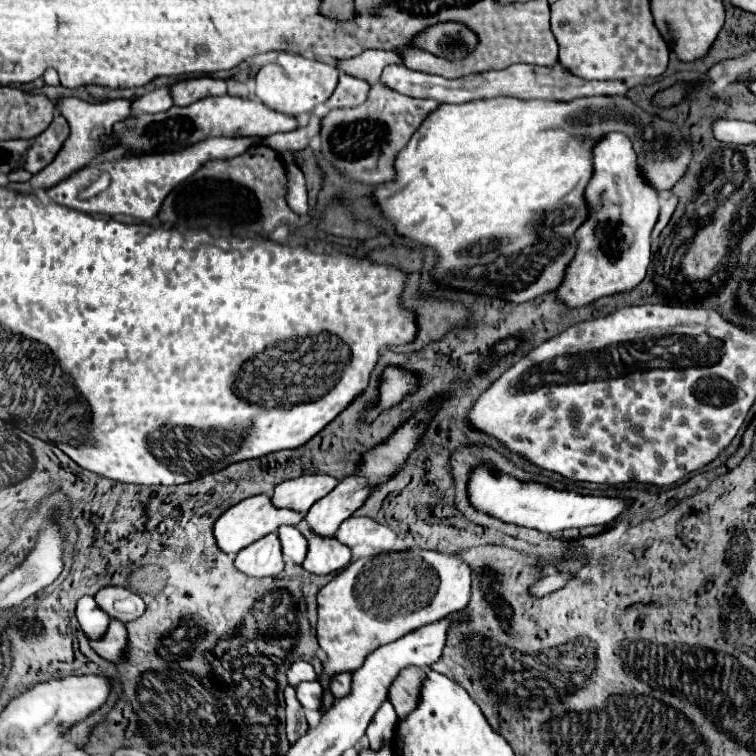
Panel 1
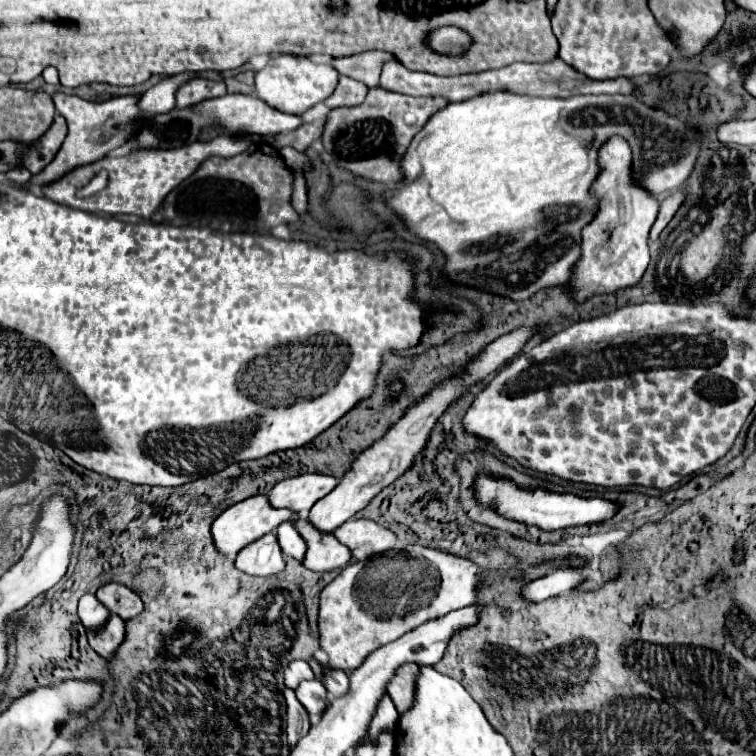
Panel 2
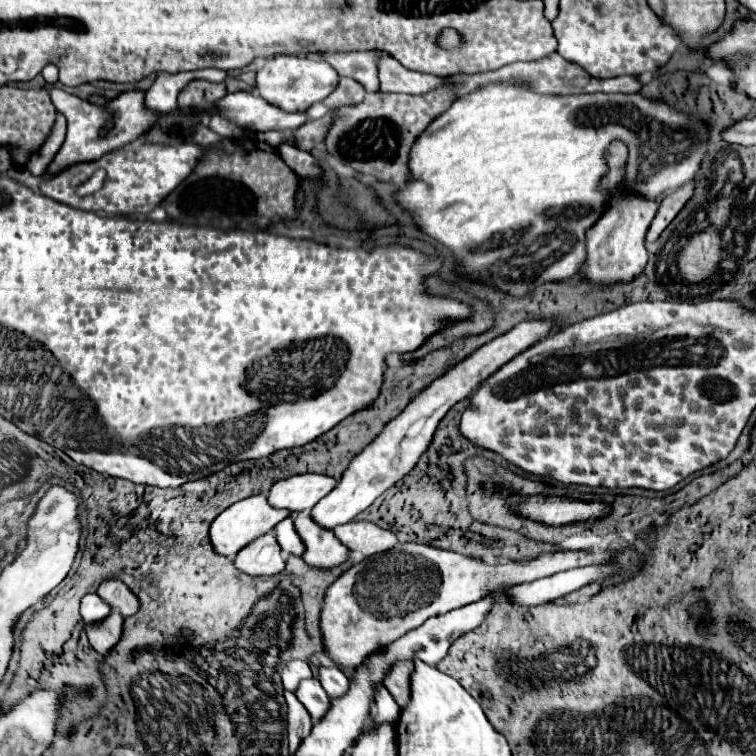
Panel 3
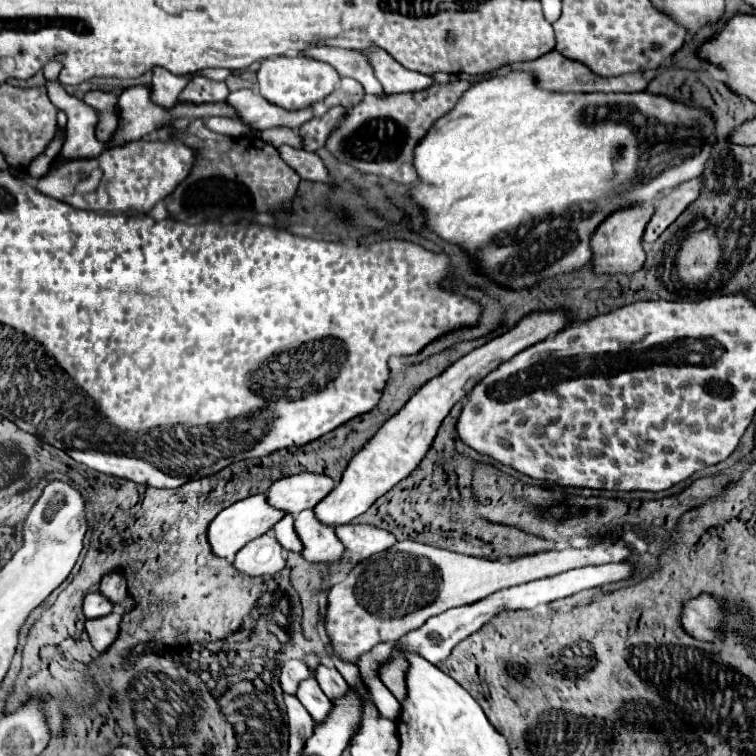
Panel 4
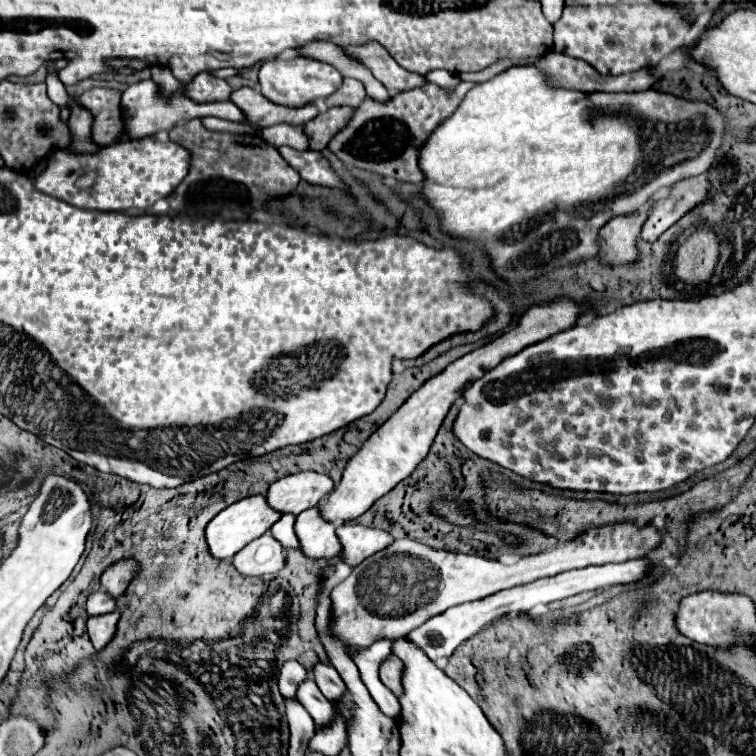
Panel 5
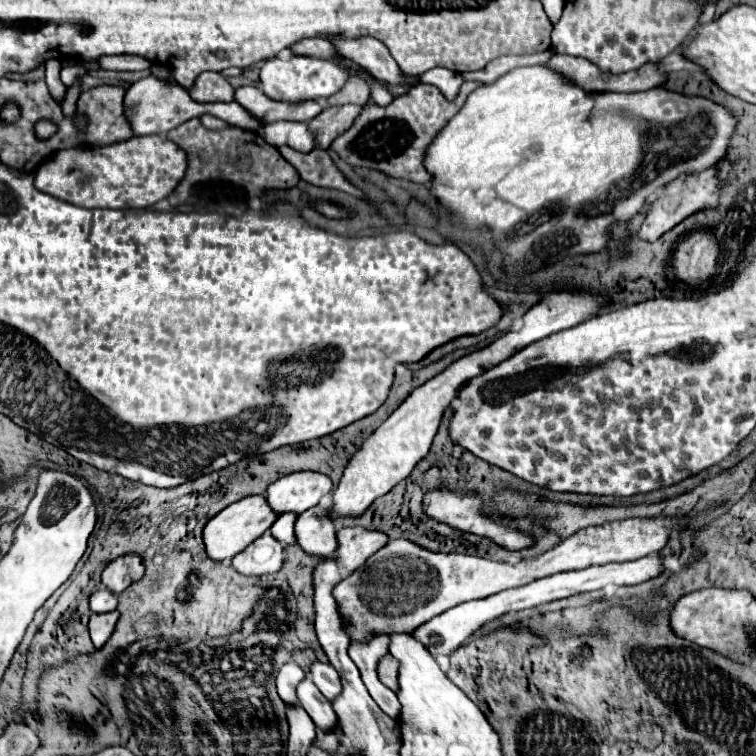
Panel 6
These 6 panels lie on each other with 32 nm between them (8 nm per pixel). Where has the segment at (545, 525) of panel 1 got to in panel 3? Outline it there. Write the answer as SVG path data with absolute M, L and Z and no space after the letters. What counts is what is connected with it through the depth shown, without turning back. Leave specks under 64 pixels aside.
M508 496L508 504L530 520L548 524L548 526L564 526L570 522L584 522L590 518L602 518L610 512L610 508L602 502L576 502L570 498L544 498L544 496Z

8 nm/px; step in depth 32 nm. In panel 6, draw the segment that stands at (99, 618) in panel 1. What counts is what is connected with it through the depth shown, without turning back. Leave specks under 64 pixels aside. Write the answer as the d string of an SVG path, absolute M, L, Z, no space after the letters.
M102 588L90 596L90 610L92 612L112 612L118 606L118 594Z

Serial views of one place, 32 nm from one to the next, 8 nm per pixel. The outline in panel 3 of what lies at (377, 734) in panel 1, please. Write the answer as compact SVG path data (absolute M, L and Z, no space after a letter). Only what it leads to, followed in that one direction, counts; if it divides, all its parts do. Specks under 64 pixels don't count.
M382 684L376 686L374 704L376 704L376 716L380 716L380 720L396 722L400 718L400 706L396 704L396 700L390 696L390 692Z

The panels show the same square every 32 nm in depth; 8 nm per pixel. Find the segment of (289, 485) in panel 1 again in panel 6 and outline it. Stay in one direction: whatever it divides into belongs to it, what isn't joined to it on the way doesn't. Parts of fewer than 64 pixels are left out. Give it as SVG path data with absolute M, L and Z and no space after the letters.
M292 472L276 480L266 490L266 500L276 502L270 508L280 512L304 512L316 506L326 494L332 492L332 480L320 472Z

